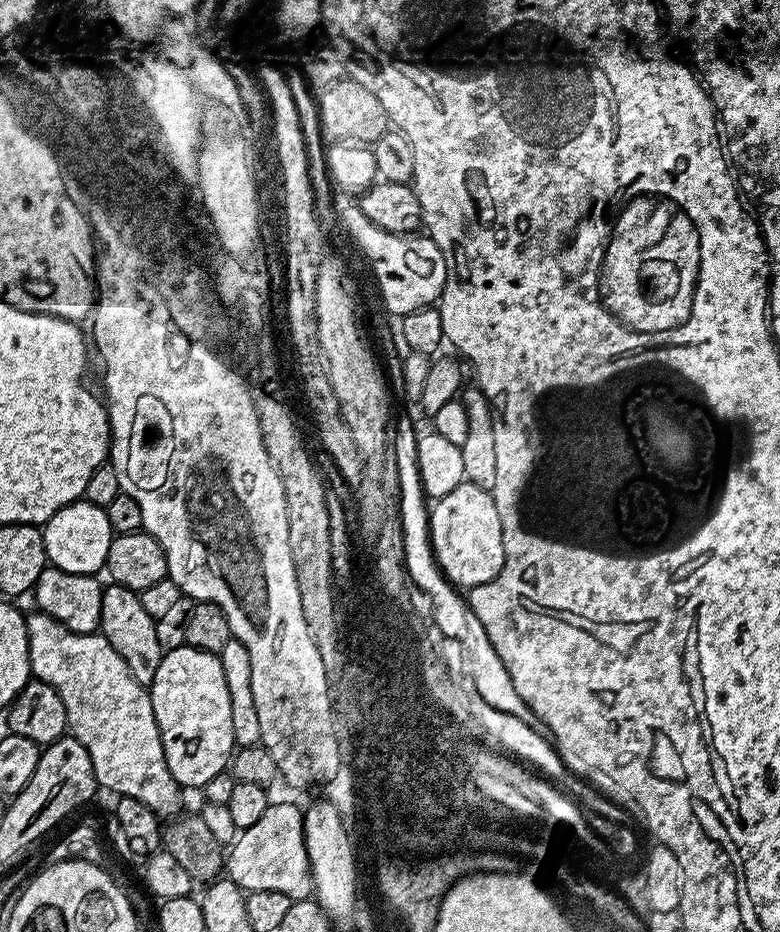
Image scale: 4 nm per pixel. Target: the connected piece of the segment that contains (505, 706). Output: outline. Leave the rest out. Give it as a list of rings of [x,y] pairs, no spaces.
[[[402,416],[398,424],[394,426],[394,439],[392,442],[392,456],[396,458],[397,480],[400,486],[400,499],[398,501],[398,511],[402,524],[403,540],[405,544],[405,564],[411,580],[420,587],[430,598],[433,604],[433,623],[446,636],[456,640],[466,640],[470,642],[470,656],[472,658],[472,674],[470,681],[476,694],[481,695],[496,710],[504,711],[513,715],[514,718],[521,719],[535,734],[542,738],[553,741],[553,732],[534,710],[526,702],[522,702],[522,697],[518,695],[518,690],[514,690],[514,682],[510,682],[510,674],[498,658],[494,646],[490,646],[490,640],[486,637],[485,628],[478,618],[468,611],[467,603],[454,592],[455,587],[441,571],[439,564],[435,560],[435,552],[431,544],[430,514],[426,503],[426,497],[421,486],[420,472],[417,470],[417,429],[410,417]]]

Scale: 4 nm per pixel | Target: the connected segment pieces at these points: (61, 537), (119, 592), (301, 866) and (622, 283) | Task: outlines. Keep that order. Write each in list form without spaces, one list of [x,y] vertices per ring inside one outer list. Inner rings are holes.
[[[81,498],[66,505],[62,510],[58,510],[48,523],[43,525],[44,545],[46,546],[46,554],[48,555],[48,564],[53,568],[61,568],[70,574],[82,574],[83,576],[91,576],[99,573],[108,563],[108,551],[110,550],[110,542],[113,538],[113,530],[110,526],[110,518],[107,511],[98,505],[92,505],[90,501]]]
[[[115,582],[109,583],[109,585],[104,588],[104,593],[102,594],[102,614],[100,615],[99,635],[104,636],[106,642],[110,642],[110,646],[114,646],[114,650],[118,650],[118,654],[122,654],[122,662],[126,662],[130,674],[134,674],[134,678],[139,684],[151,686],[154,682],[154,674],[158,674],[160,660],[165,654],[165,649],[161,648],[158,642],[156,621],[146,612],[137,593],[131,592],[130,589],[124,588],[121,584]]]
[[[269,803],[266,814],[254,822],[254,826],[243,829],[230,845],[226,856],[226,876],[233,880],[245,893],[258,890],[278,890],[293,902],[309,899],[313,895],[311,867],[308,864],[306,842],[304,841],[304,813],[292,804]]]
[[[651,194],[632,197],[632,208],[624,212],[624,220],[616,228],[616,240],[608,248],[608,264],[604,264],[608,308],[634,320],[645,311],[644,304],[661,300],[668,304],[667,319],[688,316],[688,292],[692,292],[692,272],[696,272],[696,235],[692,224],[672,204],[656,204]]]

